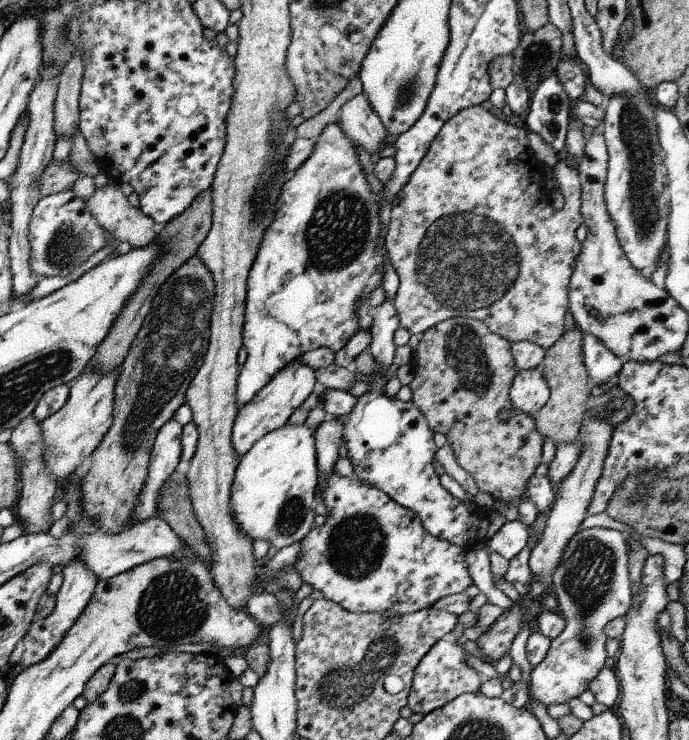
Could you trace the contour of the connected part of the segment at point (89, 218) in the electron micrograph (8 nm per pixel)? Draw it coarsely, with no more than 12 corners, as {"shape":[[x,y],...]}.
{"shape":[[72,191],[42,197],[31,269],[64,276],[114,236]]}

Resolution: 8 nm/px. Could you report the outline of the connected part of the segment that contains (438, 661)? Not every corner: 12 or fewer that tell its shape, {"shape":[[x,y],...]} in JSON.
{"shape":[[440,639],[416,666],[407,704],[426,716],[486,678]]}

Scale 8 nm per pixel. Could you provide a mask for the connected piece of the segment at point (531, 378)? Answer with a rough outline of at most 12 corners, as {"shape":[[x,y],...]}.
{"shape":[[540,368],[518,371],[509,390],[513,407],[533,417],[549,386]]}

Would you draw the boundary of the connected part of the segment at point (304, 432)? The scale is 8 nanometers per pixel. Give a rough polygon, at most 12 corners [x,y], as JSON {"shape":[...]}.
{"shape":[[284,425],[242,458],[232,510],[280,552],[314,528],[315,432]]}

